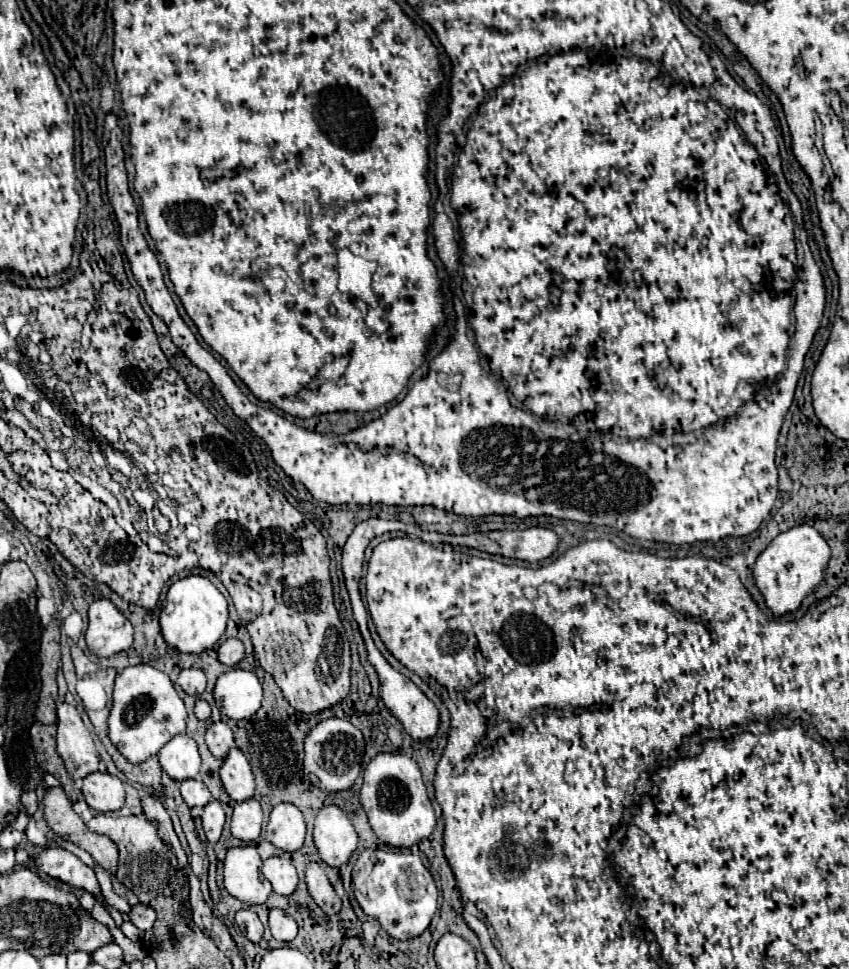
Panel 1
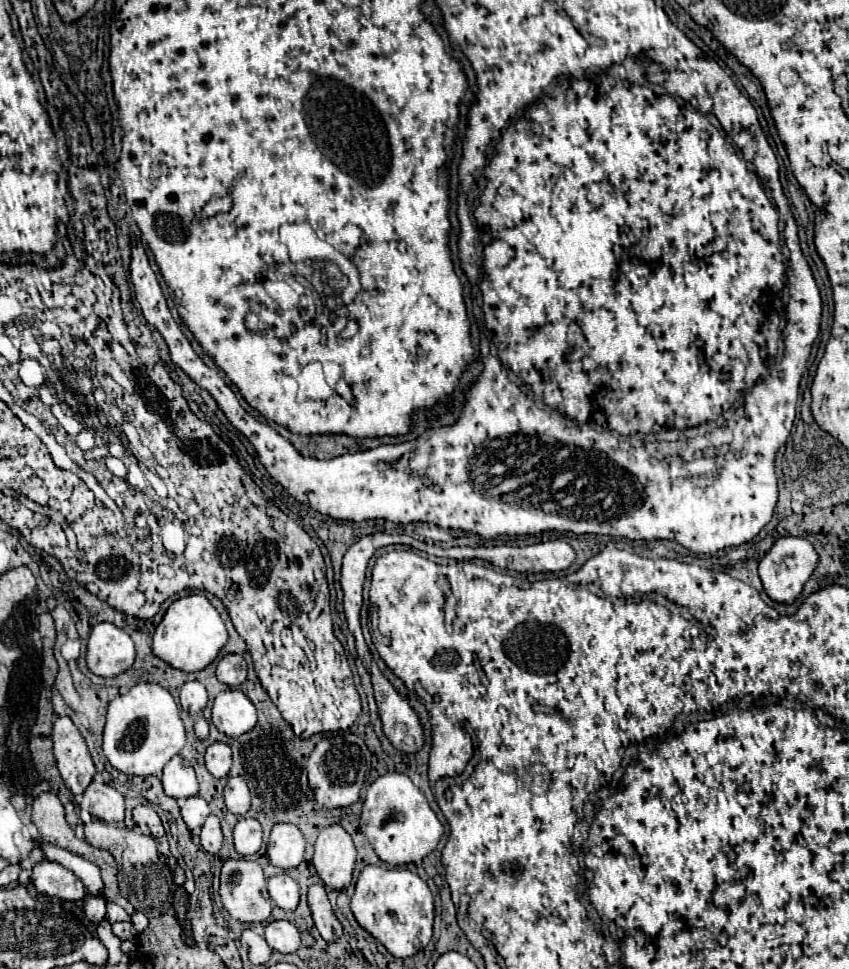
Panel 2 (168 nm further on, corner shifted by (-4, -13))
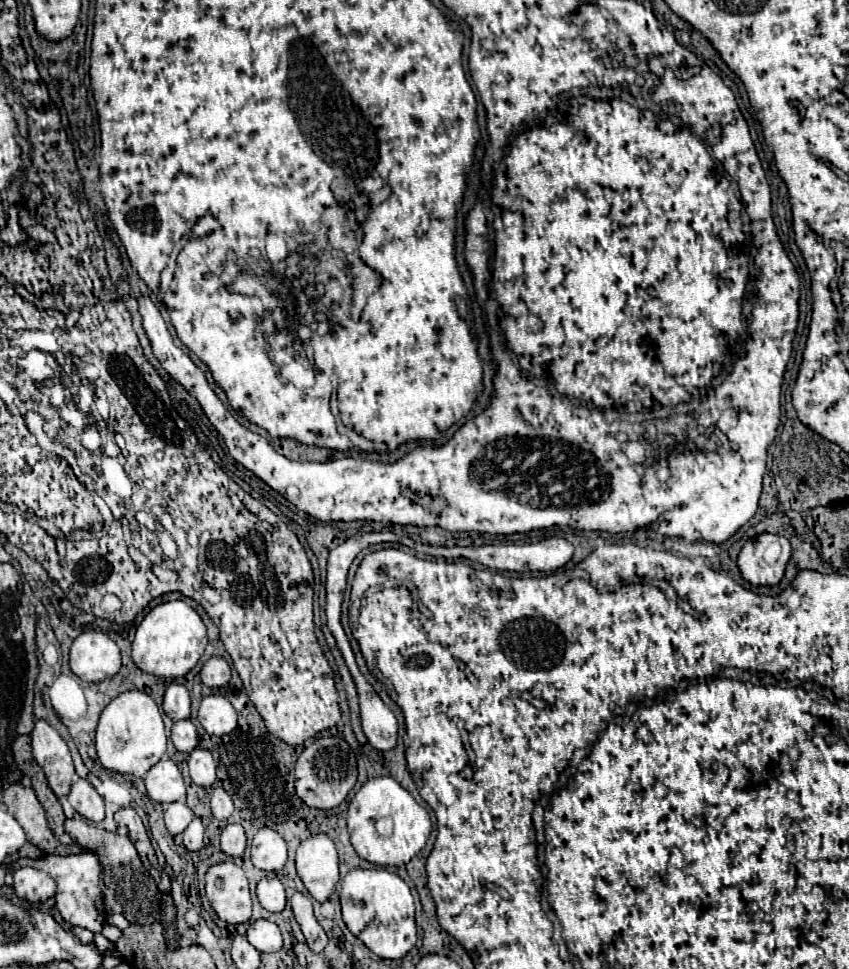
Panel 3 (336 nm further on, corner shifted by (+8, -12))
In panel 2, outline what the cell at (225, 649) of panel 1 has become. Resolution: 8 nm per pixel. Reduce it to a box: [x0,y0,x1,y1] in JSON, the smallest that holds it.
[217,655,247,687]

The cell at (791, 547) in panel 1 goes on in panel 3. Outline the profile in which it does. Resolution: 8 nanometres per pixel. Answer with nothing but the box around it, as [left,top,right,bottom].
[737,532,791,586]

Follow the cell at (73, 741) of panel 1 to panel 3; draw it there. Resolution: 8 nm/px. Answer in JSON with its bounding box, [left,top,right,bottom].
[31,720,75,798]

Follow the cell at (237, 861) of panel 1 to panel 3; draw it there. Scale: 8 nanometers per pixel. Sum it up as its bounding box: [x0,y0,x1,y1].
[205,860,251,924]

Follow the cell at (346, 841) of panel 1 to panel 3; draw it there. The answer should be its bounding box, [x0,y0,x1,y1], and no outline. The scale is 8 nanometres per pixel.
[295,834,339,904]

